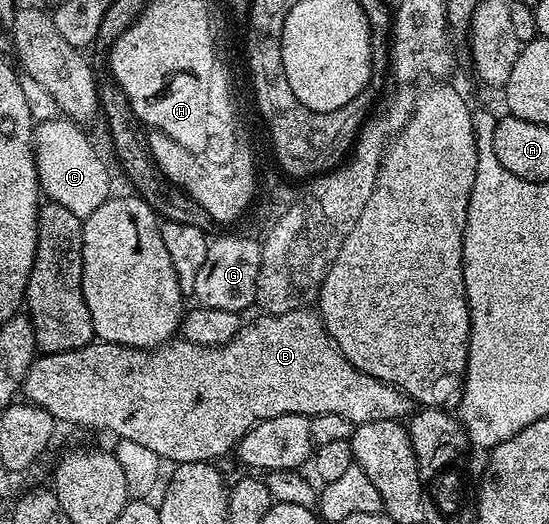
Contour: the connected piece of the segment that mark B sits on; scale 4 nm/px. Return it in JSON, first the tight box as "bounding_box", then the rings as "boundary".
{"bounding_box":[21,306,413,465],"boundary":[[[302,306],[295,308],[291,312],[277,313],[275,315],[260,315],[260,320],[255,320],[252,324],[244,323],[238,334],[224,344],[222,348],[213,346],[201,346],[182,338],[172,339],[170,342],[159,345],[158,348],[127,348],[123,344],[104,344],[102,342],[92,342],[84,348],[69,350],[68,352],[58,352],[57,354],[39,354],[32,362],[31,368],[25,374],[21,396],[28,404],[36,404],[49,414],[57,422],[63,420],[67,424],[77,424],[81,428],[96,428],[97,431],[112,432],[119,440],[138,442],[140,446],[146,446],[148,450],[153,450],[153,454],[159,456],[160,461],[171,460],[172,465],[188,464],[189,462],[208,462],[218,461],[218,456],[223,456],[227,451],[234,449],[239,443],[239,439],[246,434],[250,428],[257,426],[262,420],[277,418],[281,414],[301,414],[302,416],[316,416],[317,414],[337,414],[341,418],[349,418],[352,426],[364,424],[365,422],[385,422],[386,420],[406,421],[413,412],[413,401],[400,390],[394,388],[392,384],[387,384],[383,380],[373,378],[361,370],[357,370],[346,360],[335,341],[327,335],[327,328],[320,320],[318,311],[310,307]]]}

